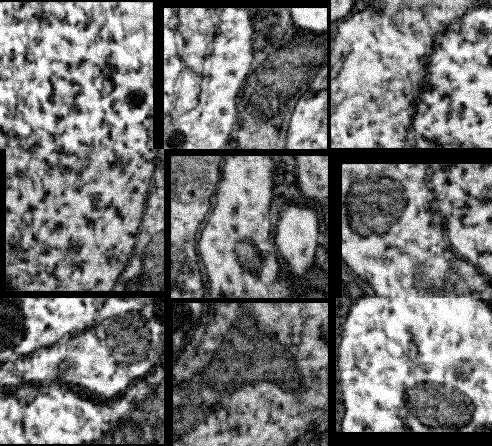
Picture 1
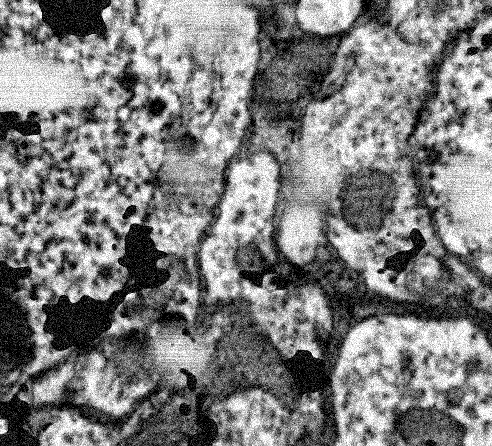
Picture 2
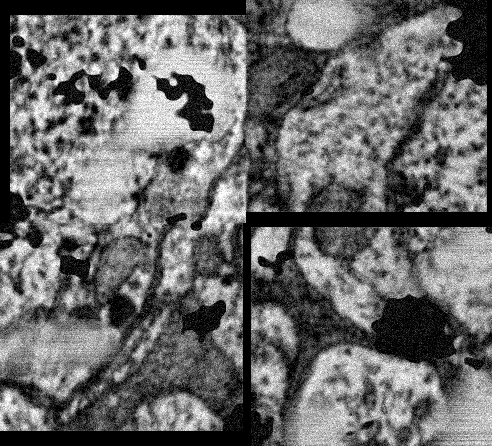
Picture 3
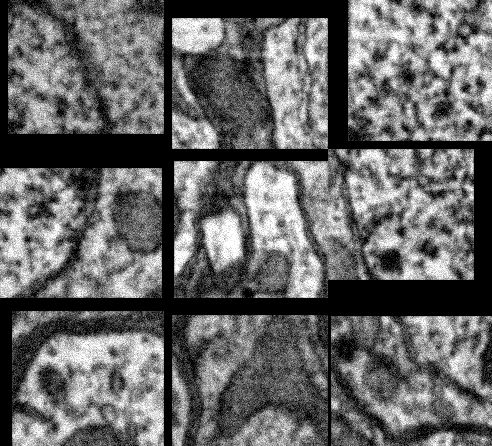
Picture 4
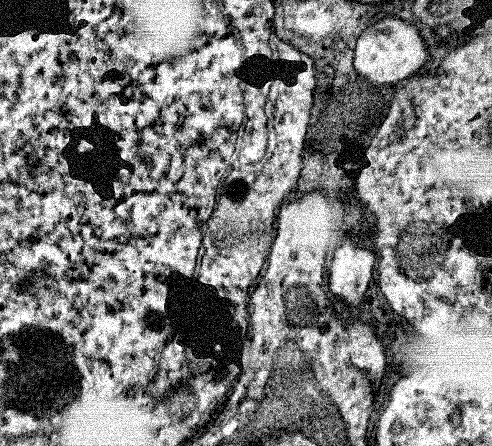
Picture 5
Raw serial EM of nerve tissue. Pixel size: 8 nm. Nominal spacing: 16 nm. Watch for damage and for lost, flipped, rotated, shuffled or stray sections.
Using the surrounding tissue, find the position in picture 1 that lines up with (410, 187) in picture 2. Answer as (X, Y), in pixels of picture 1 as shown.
(424, 193)

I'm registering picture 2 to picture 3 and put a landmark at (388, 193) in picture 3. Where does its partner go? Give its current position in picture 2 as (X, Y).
(415, 167)

